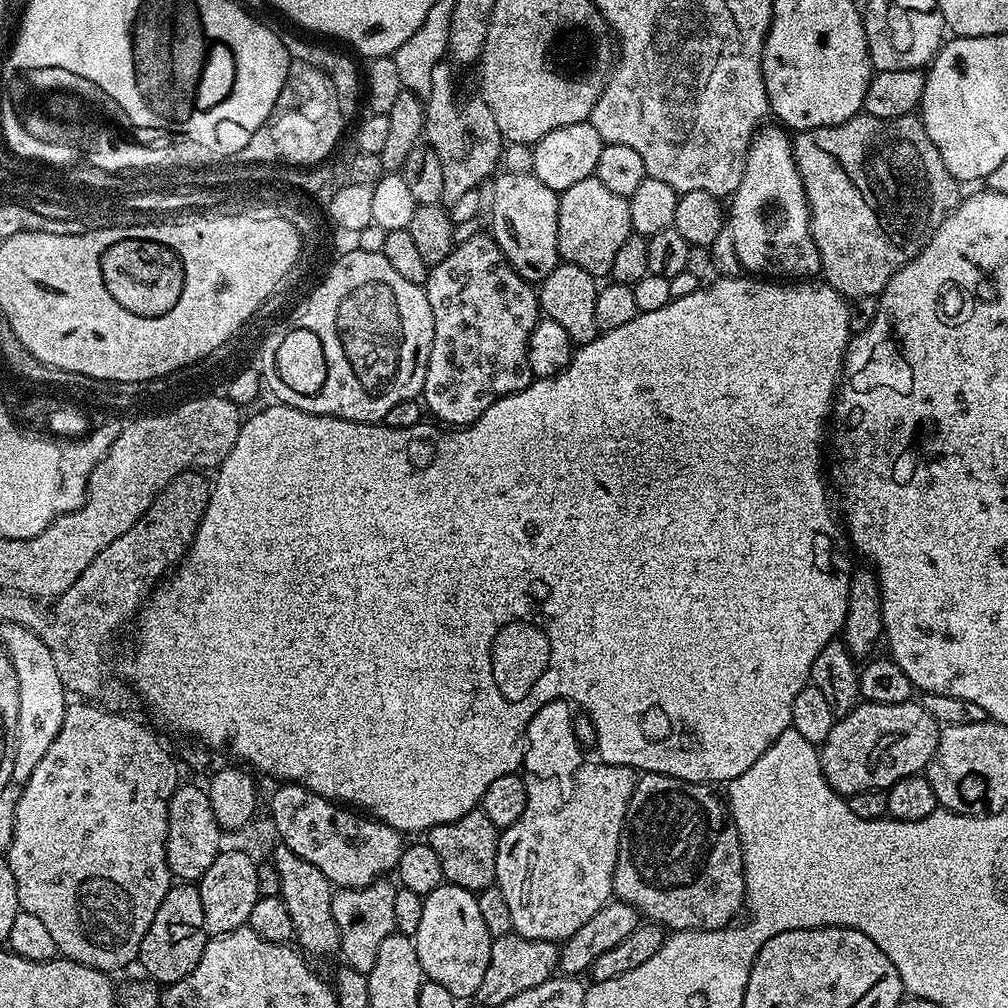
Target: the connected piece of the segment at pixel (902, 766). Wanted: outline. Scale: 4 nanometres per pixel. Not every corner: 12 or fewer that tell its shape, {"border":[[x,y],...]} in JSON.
{"border":[[861,702],[819,745],[845,798],[923,773],[941,731],[918,702]]}

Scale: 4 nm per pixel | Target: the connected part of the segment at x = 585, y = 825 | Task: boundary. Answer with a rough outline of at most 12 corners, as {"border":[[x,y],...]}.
{"border":[[600,762],[562,816],[500,832],[522,938],[563,942],[613,899],[635,768]]}

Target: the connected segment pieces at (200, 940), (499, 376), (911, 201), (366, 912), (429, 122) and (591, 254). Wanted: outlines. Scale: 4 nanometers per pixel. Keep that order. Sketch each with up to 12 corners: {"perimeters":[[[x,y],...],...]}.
{"perimeters":[[[176,882],[142,938],[138,964],[167,986],[198,966],[200,889]],[[491,235],[423,285],[422,404],[473,424],[534,377],[537,289]],[[915,115],[791,137],[820,272],[879,297],[962,199]],[[388,878],[332,893],[339,955],[367,974],[396,932]],[[453,65],[433,68],[426,144],[442,164],[448,206],[497,171],[498,122],[460,104]],[[595,175],[559,193],[561,261],[607,277],[633,235]]]}

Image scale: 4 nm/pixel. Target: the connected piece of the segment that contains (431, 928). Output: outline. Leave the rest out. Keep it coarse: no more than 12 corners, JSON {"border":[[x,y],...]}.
{"border":[[477,893],[424,897],[414,937],[425,977],[475,997],[494,937]]}

